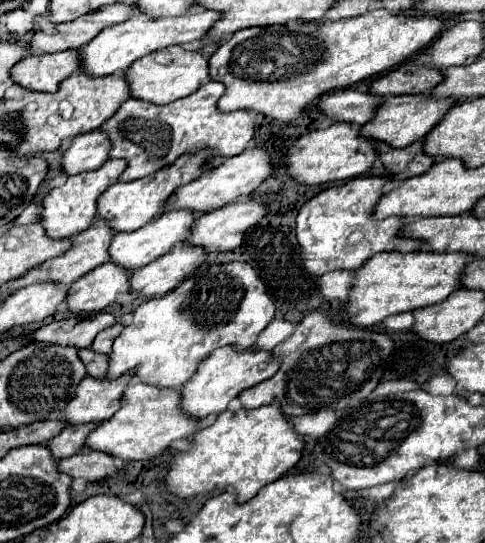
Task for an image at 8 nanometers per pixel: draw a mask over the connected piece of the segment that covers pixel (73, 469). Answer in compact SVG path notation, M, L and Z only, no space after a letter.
M80 451L68 459L62 459L58 461L58 469L62 473L68 473L72 479L84 481L100 481L118 473L114 459L98 451Z

